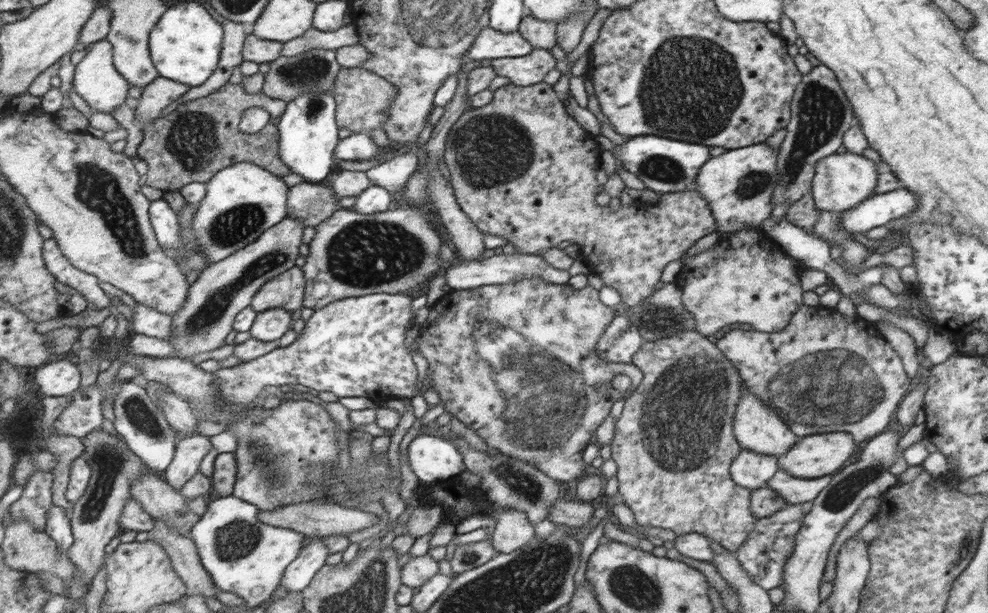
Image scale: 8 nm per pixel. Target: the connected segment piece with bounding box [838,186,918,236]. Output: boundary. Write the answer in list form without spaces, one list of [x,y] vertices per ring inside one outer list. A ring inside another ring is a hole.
[[[901,186],[870,196],[858,206],[838,214],[839,228],[843,228],[842,232],[851,236],[855,233],[864,235],[871,228],[884,226],[891,218],[899,218],[917,207],[915,194]]]

